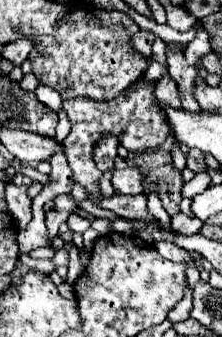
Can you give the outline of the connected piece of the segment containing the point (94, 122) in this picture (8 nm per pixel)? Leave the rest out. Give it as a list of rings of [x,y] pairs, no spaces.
[[[141,79],[139,83],[135,83],[135,87],[129,87],[113,101],[91,103],[89,99],[71,99],[71,101],[63,103],[63,109],[71,121],[71,133],[63,141],[63,149],[67,155],[69,167],[73,171],[73,175],[71,175],[73,183],[79,183],[87,195],[101,193],[99,178],[102,172],[98,170],[91,157],[91,151],[93,151],[95,143],[99,141],[99,135],[103,135],[107,131],[115,133],[119,137],[121,145],[129,151],[147,151],[147,149],[159,147],[167,139],[167,135],[169,135],[167,123],[163,123],[163,117],[159,115],[159,111],[151,111],[151,103],[157,103],[153,97],[153,89],[155,89],[155,81],[147,83]]]

